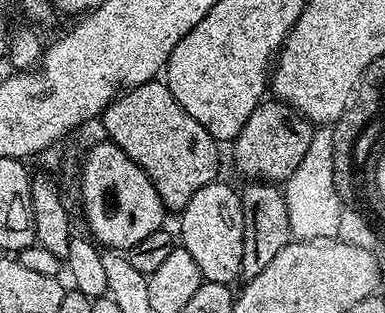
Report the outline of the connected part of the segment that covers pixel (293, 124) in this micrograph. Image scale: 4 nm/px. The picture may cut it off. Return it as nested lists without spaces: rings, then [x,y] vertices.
[[[261,102],[253,113],[249,113],[249,121],[245,121],[245,127],[233,141],[235,167],[244,175],[244,180],[286,184],[287,179],[293,177],[297,165],[301,165],[314,136],[315,127],[300,111],[294,111],[287,103]]]

